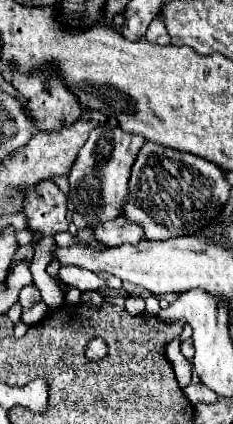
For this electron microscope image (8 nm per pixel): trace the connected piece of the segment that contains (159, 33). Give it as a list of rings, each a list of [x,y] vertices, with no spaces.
[[[157,16],[157,20],[153,20],[153,24],[149,26],[147,34],[145,34],[145,40],[147,42],[153,42],[153,44],[169,44],[169,32],[165,28],[165,20],[161,16]]]

